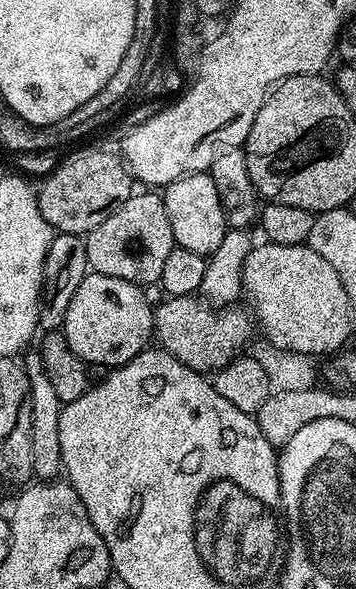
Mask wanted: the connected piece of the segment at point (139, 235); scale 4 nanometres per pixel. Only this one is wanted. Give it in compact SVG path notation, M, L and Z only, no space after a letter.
M156 191L133 192L132 197L118 207L118 211L102 219L94 231L86 234L84 246L91 272L110 275L114 279L126 279L141 287L155 286L170 251L177 248L170 231L170 219L166 215L163 196Z

